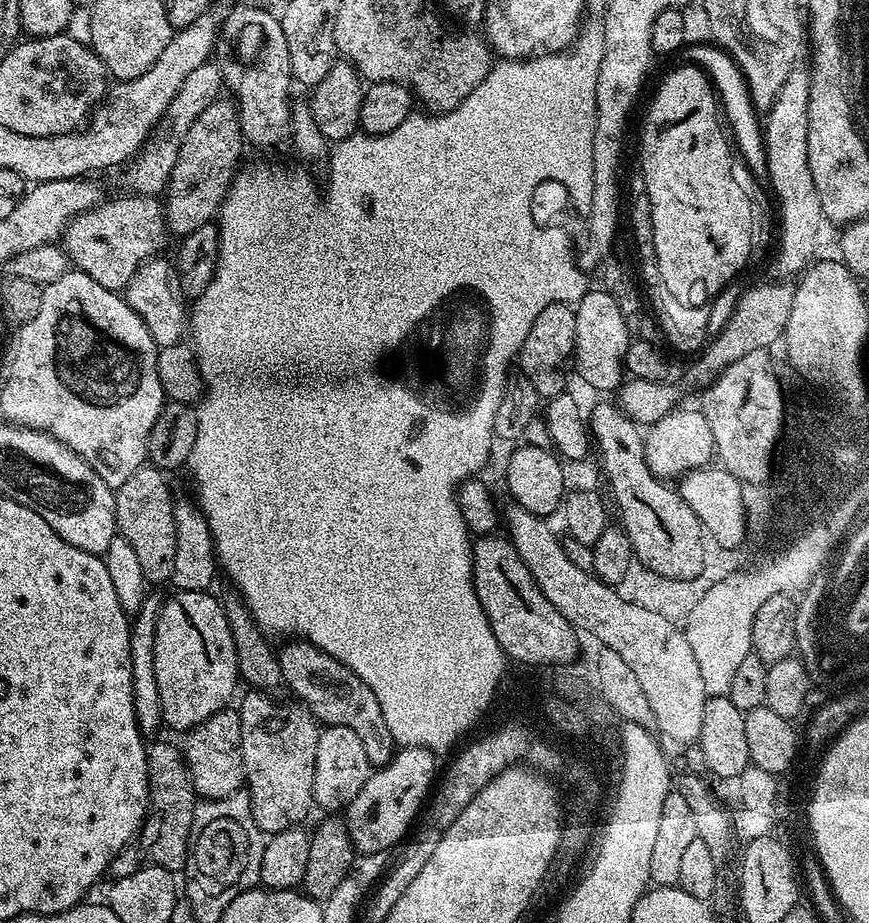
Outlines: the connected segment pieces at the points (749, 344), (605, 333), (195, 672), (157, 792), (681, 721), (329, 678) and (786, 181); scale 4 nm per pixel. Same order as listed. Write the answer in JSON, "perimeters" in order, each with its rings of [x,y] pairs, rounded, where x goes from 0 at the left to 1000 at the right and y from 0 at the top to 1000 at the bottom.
{"perimeters":[[[[898,306],[902,308],[870,308],[867,312],[857,311],[852,319],[852,325],[847,329],[847,335],[841,345],[835,349],[835,353],[830,360],[823,361],[818,365],[819,374],[809,378],[810,387],[806,390],[806,395],[801,399],[801,407],[809,414],[815,414],[825,405],[832,403],[835,397],[849,392],[849,388],[858,388],[858,384],[887,378],[887,373],[899,367],[902,362],[902,354],[909,345],[909,332],[914,327],[916,308],[911,306]]],[[[678,314],[669,325],[663,326],[661,337],[663,339],[661,349],[661,362],[663,363],[662,406],[672,410],[690,427],[704,424],[708,426],[720,412],[718,389],[725,372],[716,337],[703,319],[696,314],[689,314],[689,316]]],[[[199,640],[199,646],[194,645],[189,651],[186,661],[182,665],[182,683],[177,691],[177,735],[182,735],[182,752],[186,756],[186,774],[189,775],[190,785],[206,795],[215,794],[222,789],[227,789],[232,782],[237,782],[237,778],[242,778],[247,771],[254,771],[258,767],[264,766],[267,753],[272,750],[272,741],[274,742],[274,729],[272,726],[272,701],[269,700],[269,691],[265,687],[265,678],[262,671],[258,664],[258,655],[252,649],[244,647],[243,640],[237,641],[208,641]]],[[[176,801],[169,807],[171,881],[161,894],[157,909],[129,931],[129,937],[123,944],[129,953],[145,951],[145,947],[154,947],[154,943],[163,943],[168,938],[182,938],[190,940],[192,945],[207,947],[215,937],[228,863],[221,850],[221,840],[216,837],[216,827],[212,823],[211,814],[204,807],[201,810],[196,803],[184,801]]],[[[586,550],[582,555],[583,584],[596,596],[601,609],[605,609],[627,648],[642,660],[647,670],[657,674],[659,680],[669,686],[678,685],[687,693],[687,699],[707,704],[725,720],[743,751],[748,769],[753,769],[761,798],[770,797],[780,806],[778,808],[800,807],[806,801],[808,774],[817,752],[808,739],[808,726],[803,726],[803,716],[794,704],[786,679],[720,652],[711,646],[708,636],[695,633],[675,614],[666,615],[649,599],[629,562],[610,557],[604,550]]],[[[331,696],[326,703],[321,703],[322,725],[327,736],[327,745],[336,749],[342,759],[349,763],[365,781],[373,787],[398,787],[412,795],[417,803],[417,813],[421,813],[421,821],[430,830],[441,830],[451,824],[453,803],[449,795],[449,787],[444,787],[444,778],[440,778],[440,765],[435,765],[435,756],[430,756],[430,748],[407,730],[407,726],[399,724],[389,713],[384,713],[374,706],[367,706],[360,698],[353,696]]],[[[915,76],[900,93],[900,98],[895,99],[877,134],[884,172],[883,194],[888,195],[893,217],[898,220],[898,270],[893,273],[893,290],[902,301],[924,296],[936,285],[940,276],[939,263],[944,260],[944,243],[949,242],[946,219],[941,219],[941,202],[937,202],[937,189],[932,189],[930,174],[928,145],[931,115],[930,79]]]]}

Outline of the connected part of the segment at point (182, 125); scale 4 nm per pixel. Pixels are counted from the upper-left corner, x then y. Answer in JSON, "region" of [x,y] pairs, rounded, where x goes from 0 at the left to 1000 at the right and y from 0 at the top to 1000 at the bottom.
{"region":[[[241,67],[228,72],[228,76],[219,76],[219,80],[214,80],[214,89],[209,89],[205,102],[200,102],[200,111],[196,111],[196,115],[189,120],[189,127],[181,134],[180,142],[170,148],[170,153],[146,179],[147,199],[152,203],[148,205],[153,209],[183,213],[192,205],[193,194],[198,192],[200,184],[200,176],[205,176],[207,159],[214,150],[214,141],[223,137],[223,128],[228,128],[228,124],[232,124],[237,115],[254,107],[258,99],[258,82],[253,78],[252,68]]]}

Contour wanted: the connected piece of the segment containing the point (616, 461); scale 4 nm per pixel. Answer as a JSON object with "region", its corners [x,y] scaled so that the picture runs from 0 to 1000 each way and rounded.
{"region":[[[708,437],[685,438],[674,458],[684,478],[685,489],[686,485],[690,489],[690,507],[695,510],[696,518],[704,523],[704,537],[709,541],[710,553],[713,554],[712,567],[727,589],[731,606],[736,607],[741,614],[753,619],[754,622],[771,627],[799,629],[800,624],[810,615],[810,585],[812,589],[810,569],[806,567],[803,557],[799,557],[799,553],[794,553],[791,544],[783,538],[781,532],[774,525],[772,529],[769,525],[772,523],[765,522],[748,509],[741,491],[741,468]]]}

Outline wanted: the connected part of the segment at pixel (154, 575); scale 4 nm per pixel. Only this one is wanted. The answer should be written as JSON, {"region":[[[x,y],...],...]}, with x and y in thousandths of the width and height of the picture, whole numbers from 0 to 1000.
{"region":[[[167,505],[154,509],[133,535],[133,574],[150,587],[155,596],[163,622],[171,634],[197,629],[200,622],[200,600],[205,600],[203,571],[200,570],[200,536],[188,510],[178,505]]]}

